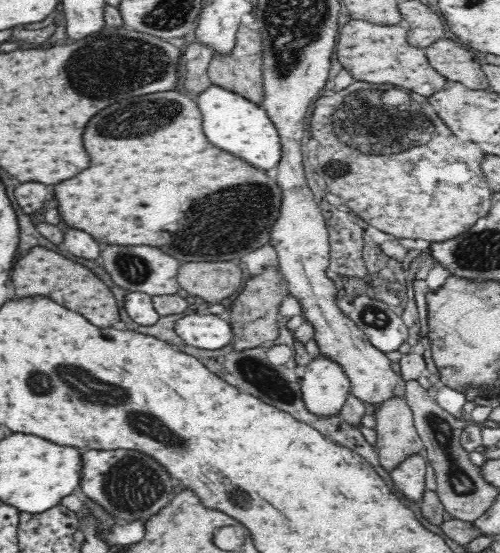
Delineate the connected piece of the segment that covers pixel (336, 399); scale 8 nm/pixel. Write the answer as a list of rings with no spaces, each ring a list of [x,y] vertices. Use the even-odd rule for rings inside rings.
[[[326,356],[312,360],[300,381],[306,410],[322,418],[337,416],[350,395],[351,384],[342,367]]]

